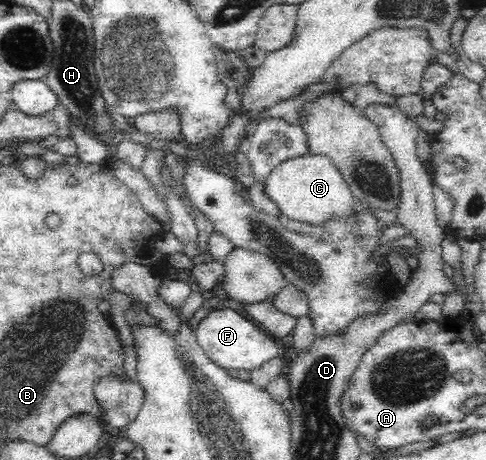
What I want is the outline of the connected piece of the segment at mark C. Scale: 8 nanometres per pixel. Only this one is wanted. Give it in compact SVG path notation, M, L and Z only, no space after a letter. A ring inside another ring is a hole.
M305 154L295 159L289 158L275 166L264 180L264 193L268 199L274 201L281 214L288 219L304 222L307 225L325 225L326 221L338 221L353 211L356 211L354 197L346 181L338 172L334 163L323 154Z

